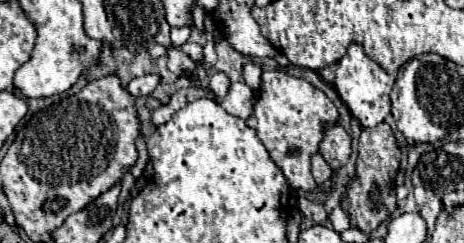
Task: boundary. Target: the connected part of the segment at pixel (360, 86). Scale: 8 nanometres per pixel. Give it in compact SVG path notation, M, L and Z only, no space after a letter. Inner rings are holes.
M351 45L347 49L347 55L339 61L337 73L335 73L335 89L341 97L341 101L347 105L351 115L363 125L363 127L375 127L391 113L391 99L389 91L395 83L395 75L389 75L381 69L379 63L369 59L361 45Z

